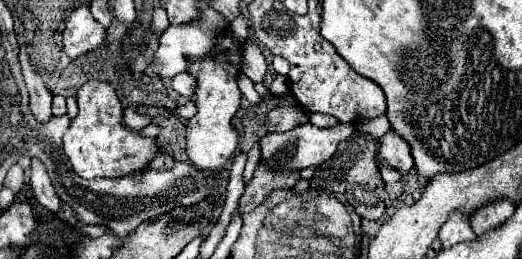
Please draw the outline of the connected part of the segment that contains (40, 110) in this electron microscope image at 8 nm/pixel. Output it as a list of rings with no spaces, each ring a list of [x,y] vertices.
[[[16,18],[16,34],[18,34],[18,40],[20,40],[20,64],[22,64],[26,88],[28,88],[28,94],[30,94],[30,112],[40,124],[46,124],[52,118],[52,112],[50,112],[52,94],[46,88],[44,78],[40,74],[36,74],[36,68],[30,64],[30,56],[26,54],[26,50],[22,46],[22,24],[18,22],[18,18]]]

